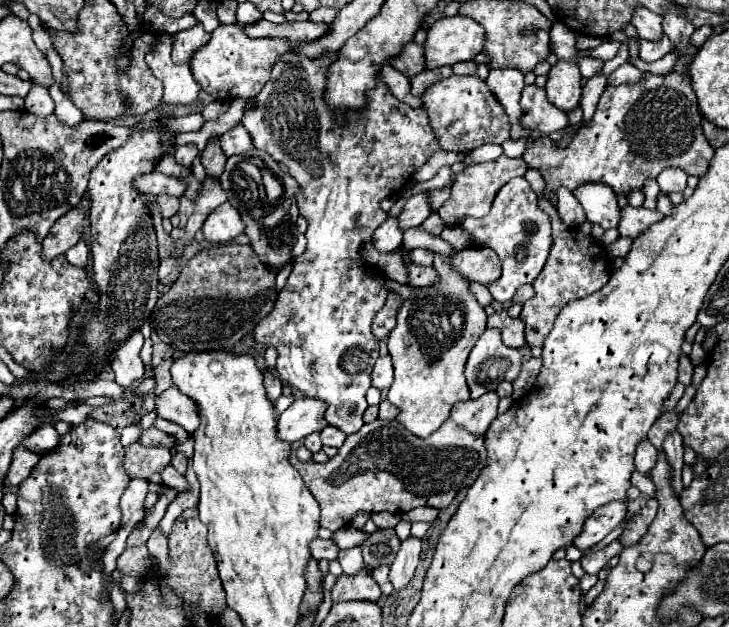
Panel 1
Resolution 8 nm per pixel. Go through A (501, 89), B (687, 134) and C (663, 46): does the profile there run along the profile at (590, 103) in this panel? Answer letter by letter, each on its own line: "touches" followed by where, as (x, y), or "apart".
A: apart
B: touches (597, 103)
C: apart

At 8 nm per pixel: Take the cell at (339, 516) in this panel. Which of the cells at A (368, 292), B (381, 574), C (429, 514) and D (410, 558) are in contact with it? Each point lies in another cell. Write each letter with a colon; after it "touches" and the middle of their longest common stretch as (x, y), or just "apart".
A: touches (356, 431)
B: apart
C: touches (420, 506)
D: apart

